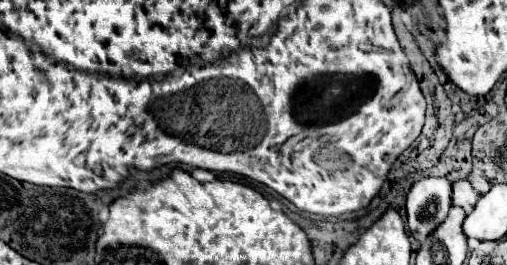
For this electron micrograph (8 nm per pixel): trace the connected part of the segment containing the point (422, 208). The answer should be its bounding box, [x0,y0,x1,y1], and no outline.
[407,178,451,244]

